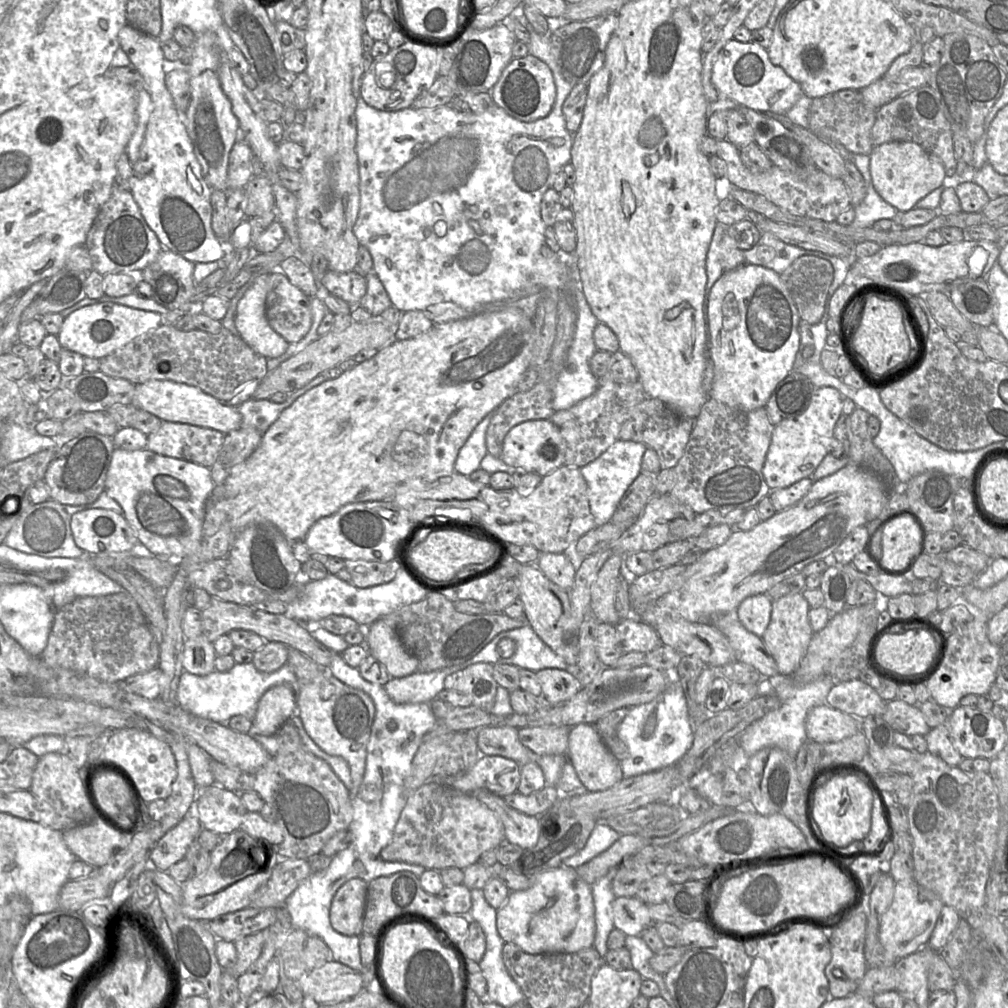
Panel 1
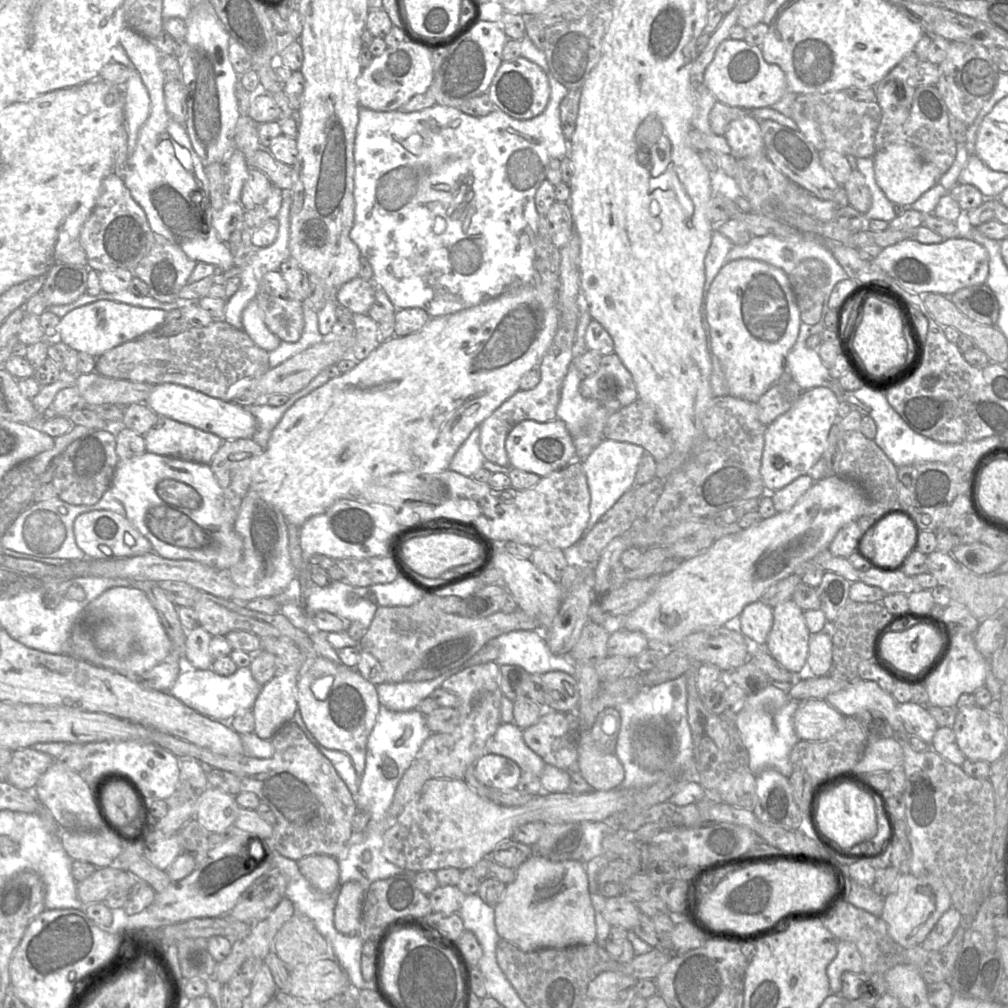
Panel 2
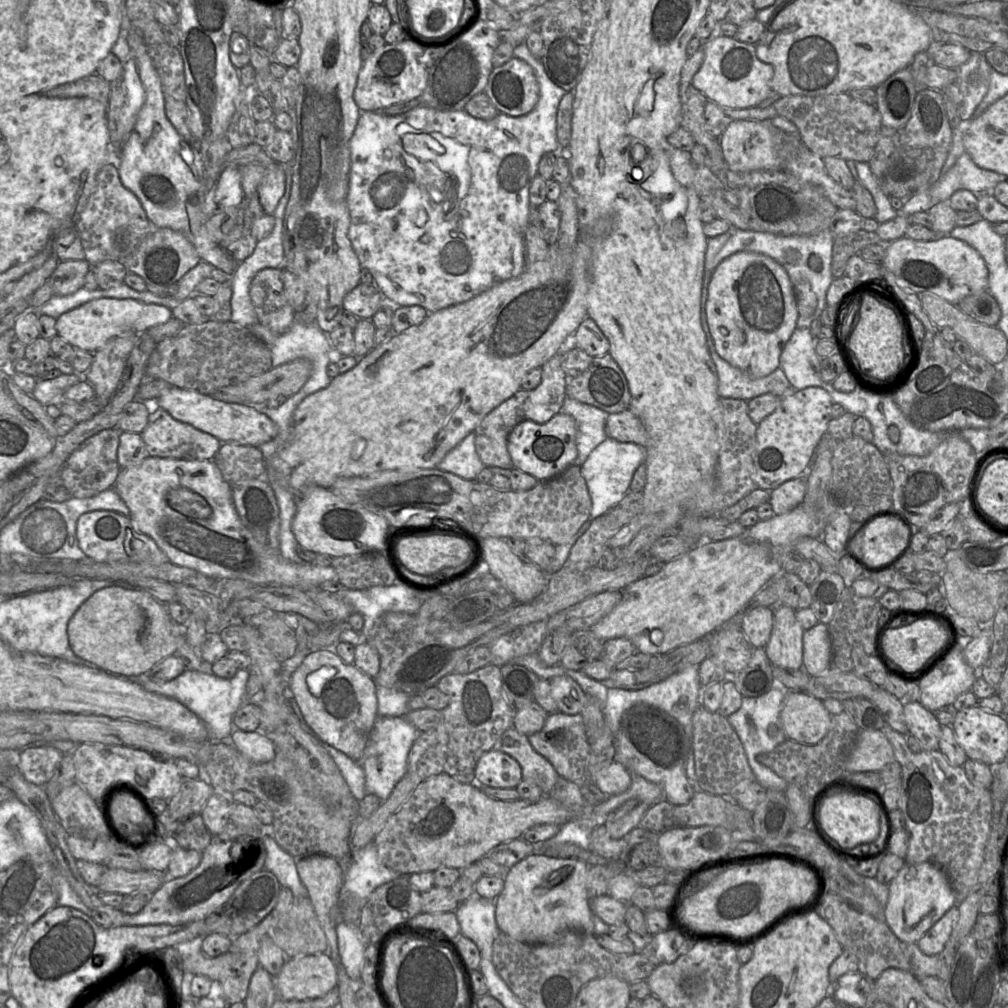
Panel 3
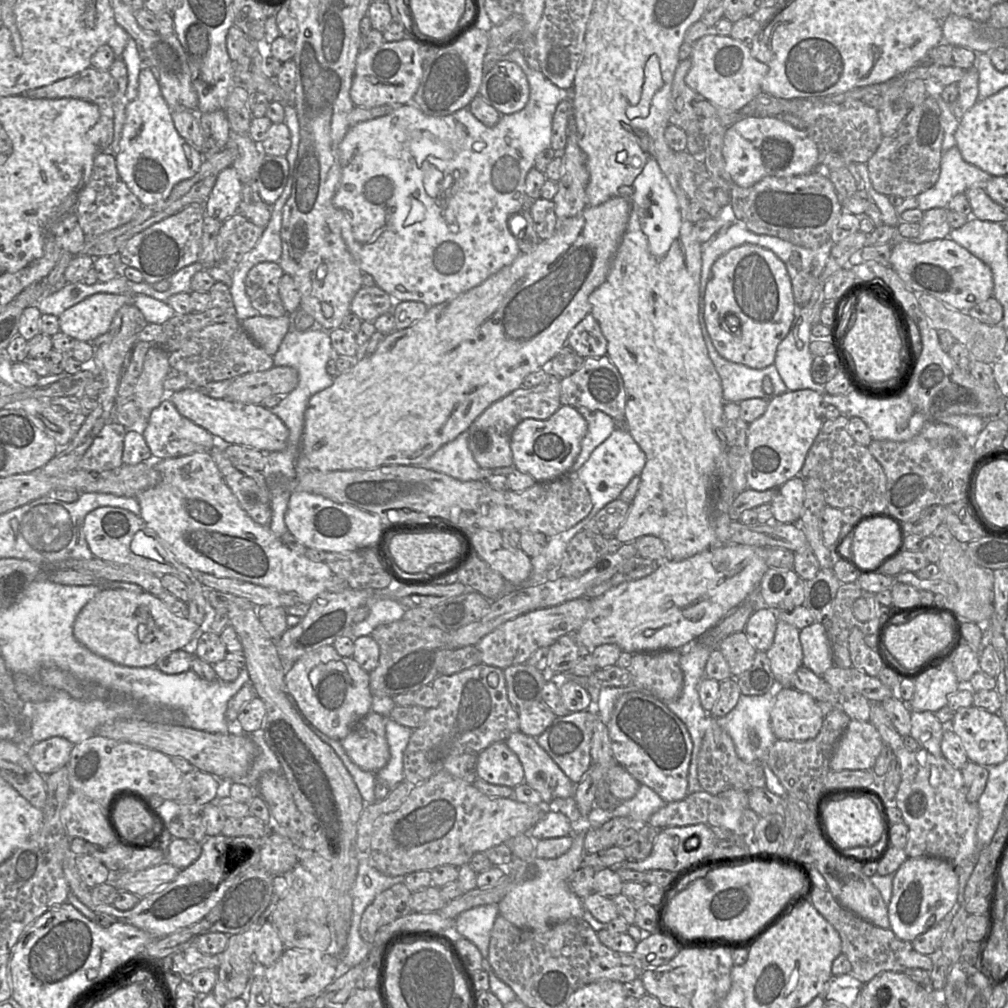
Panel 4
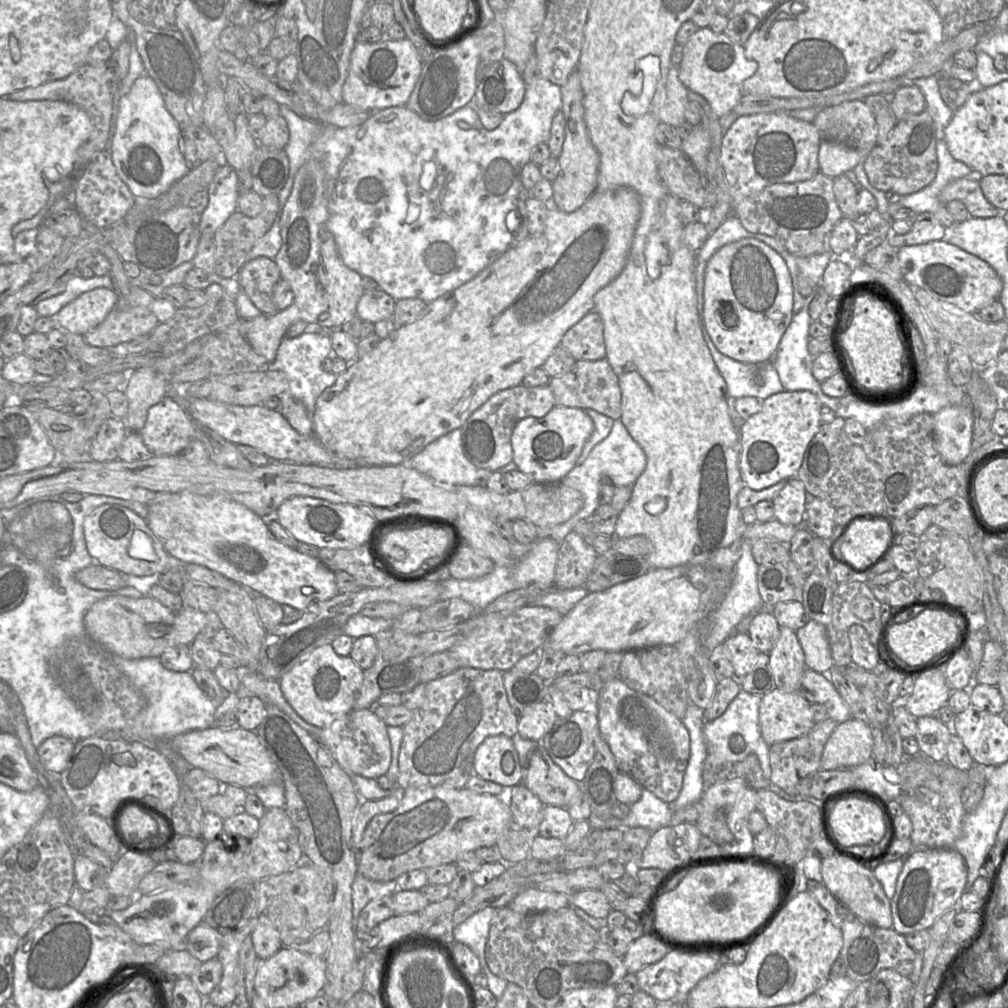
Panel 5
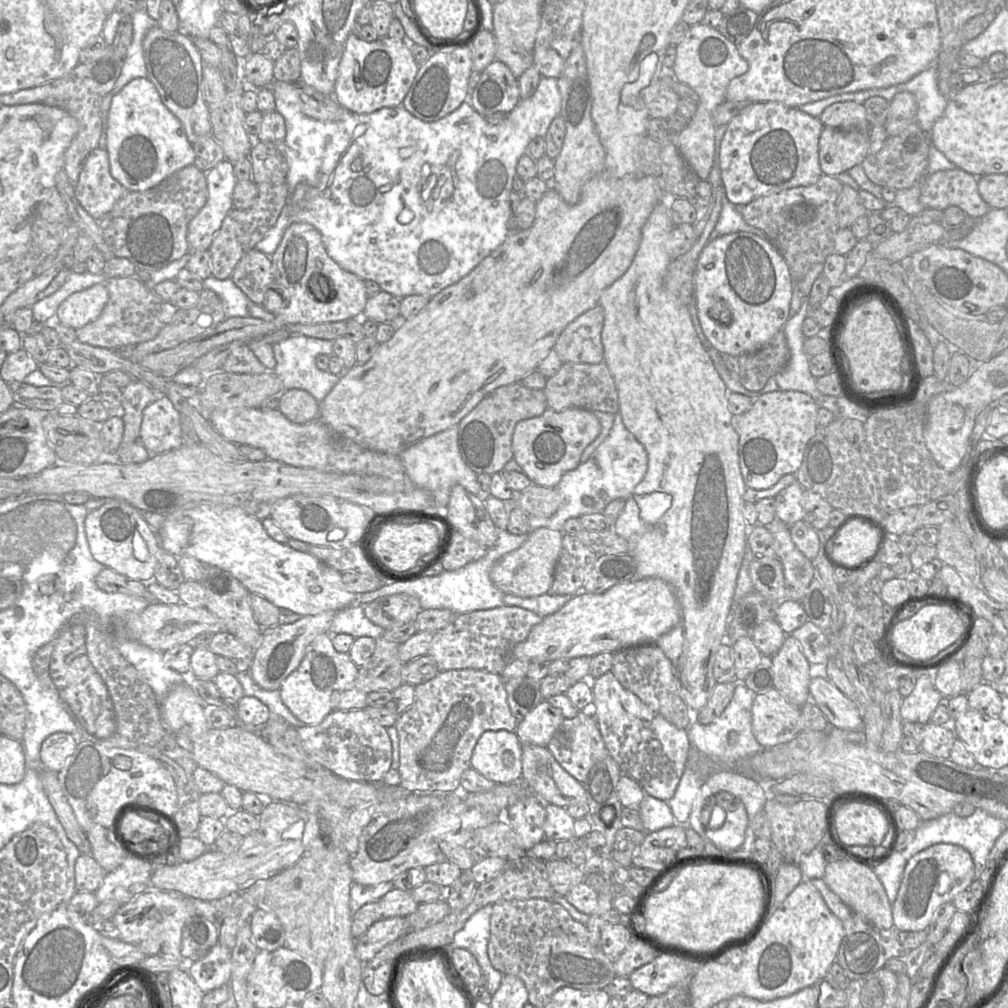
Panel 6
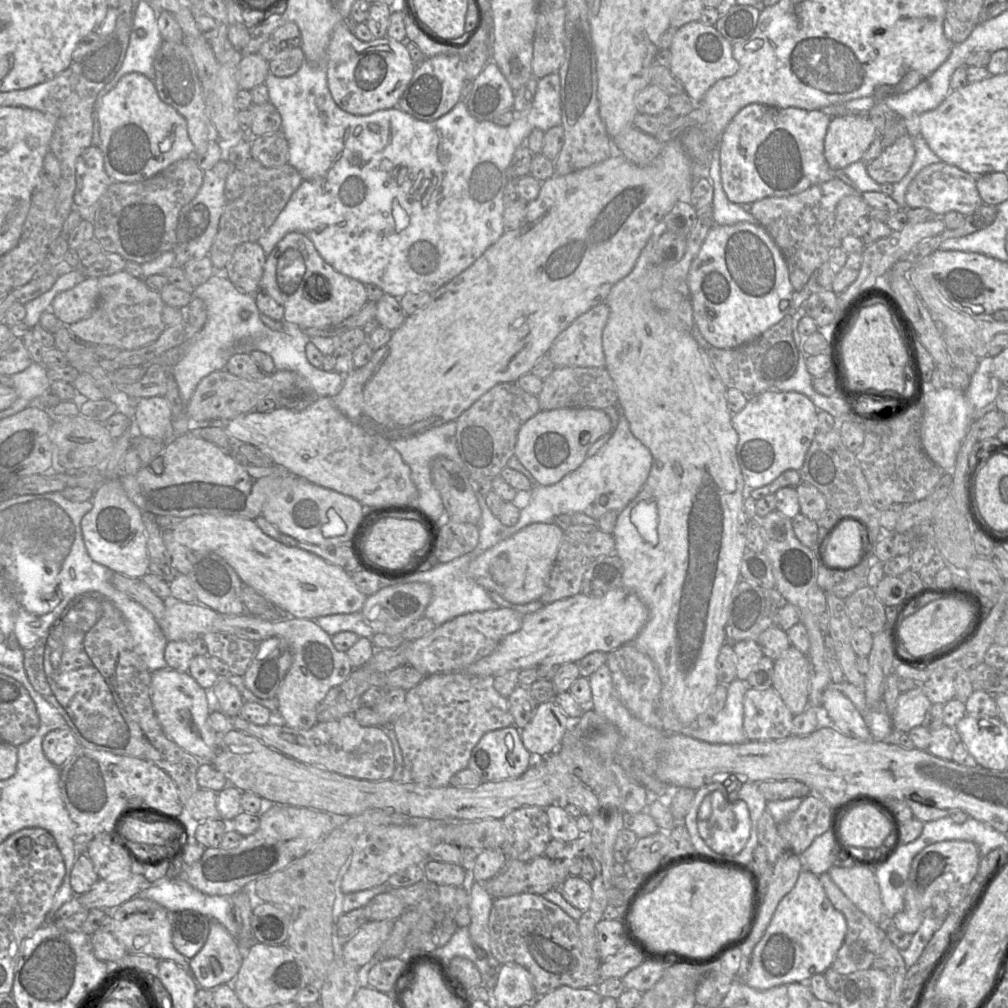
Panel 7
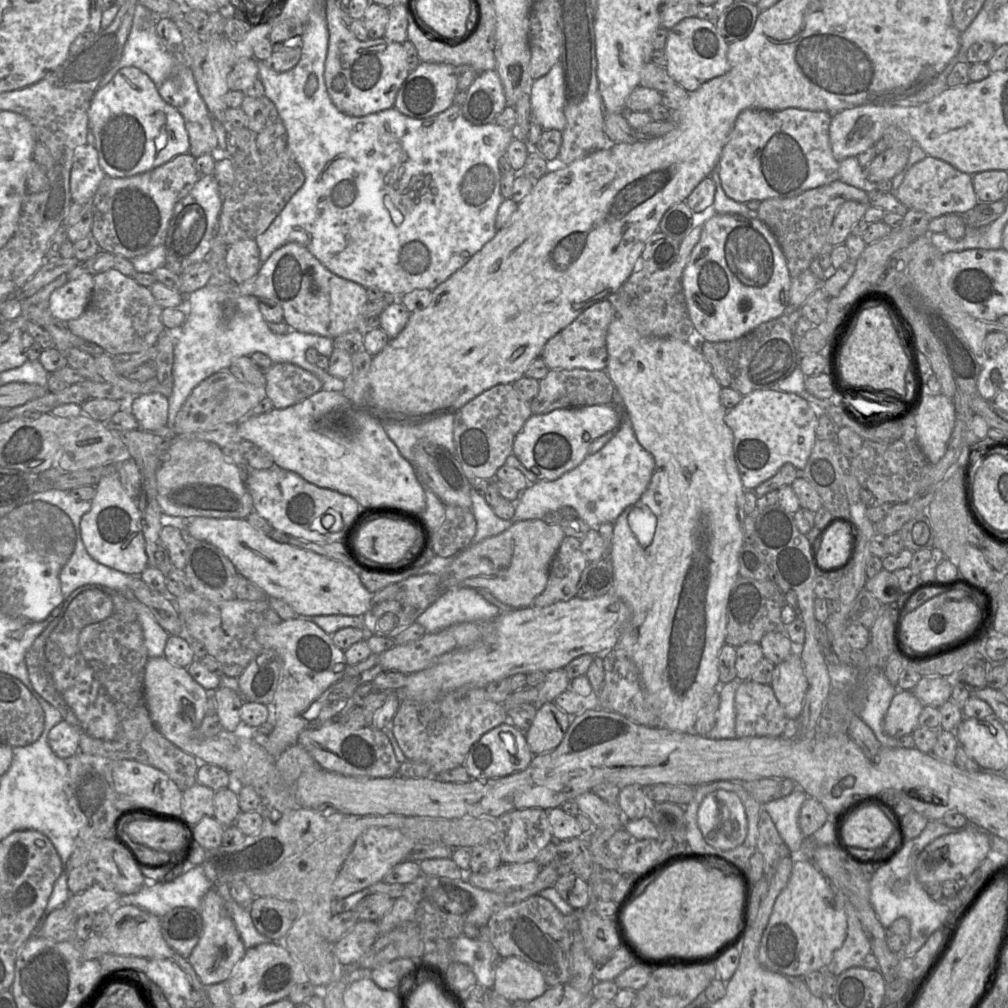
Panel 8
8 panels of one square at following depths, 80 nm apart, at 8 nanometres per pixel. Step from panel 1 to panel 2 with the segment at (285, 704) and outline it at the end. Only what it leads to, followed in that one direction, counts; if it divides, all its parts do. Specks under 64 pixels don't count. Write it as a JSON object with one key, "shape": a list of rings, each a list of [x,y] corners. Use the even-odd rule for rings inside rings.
{"shape":[[[301,665],[280,669],[262,686],[252,712],[255,734],[261,739],[271,740],[274,734],[293,719],[297,711],[297,680]]]}

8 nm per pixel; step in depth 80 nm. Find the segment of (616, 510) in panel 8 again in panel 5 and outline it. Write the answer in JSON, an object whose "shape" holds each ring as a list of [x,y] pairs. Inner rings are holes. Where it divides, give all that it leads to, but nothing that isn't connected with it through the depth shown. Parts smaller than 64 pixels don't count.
{"shape":[[[585,409],[585,412],[593,420],[593,433],[585,442],[576,466],[560,481],[578,490],[583,495],[584,504],[566,522],[548,527],[537,527],[538,538],[550,537],[558,544],[562,543],[564,538],[573,531],[579,521],[586,520],[600,506],[609,504],[618,488],[633,486],[647,463],[643,449],[631,437],[621,419],[613,420],[592,409]]]}

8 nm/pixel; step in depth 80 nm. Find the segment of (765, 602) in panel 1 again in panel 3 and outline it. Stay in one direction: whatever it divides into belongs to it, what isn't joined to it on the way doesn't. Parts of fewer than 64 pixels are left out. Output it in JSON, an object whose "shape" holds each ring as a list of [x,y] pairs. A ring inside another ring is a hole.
{"shape":[[[755,607],[743,614],[739,627],[754,648],[765,648],[771,636],[773,620],[773,607]]]}

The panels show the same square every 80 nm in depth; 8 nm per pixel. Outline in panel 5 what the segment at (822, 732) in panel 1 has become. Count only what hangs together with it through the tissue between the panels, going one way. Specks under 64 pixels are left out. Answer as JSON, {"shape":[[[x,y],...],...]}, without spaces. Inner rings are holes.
{"shape":[[[775,687],[762,695],[759,725],[764,741],[771,746],[809,733],[815,725],[810,705],[798,691]]]}

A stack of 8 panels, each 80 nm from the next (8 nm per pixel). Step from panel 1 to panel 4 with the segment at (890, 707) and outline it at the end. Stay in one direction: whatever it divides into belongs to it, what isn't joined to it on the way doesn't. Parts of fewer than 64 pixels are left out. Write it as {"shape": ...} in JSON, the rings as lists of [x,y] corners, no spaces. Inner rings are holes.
{"shape":[[[930,711],[911,712],[910,735],[919,743],[920,748],[935,756],[941,756],[941,740],[944,725]]]}

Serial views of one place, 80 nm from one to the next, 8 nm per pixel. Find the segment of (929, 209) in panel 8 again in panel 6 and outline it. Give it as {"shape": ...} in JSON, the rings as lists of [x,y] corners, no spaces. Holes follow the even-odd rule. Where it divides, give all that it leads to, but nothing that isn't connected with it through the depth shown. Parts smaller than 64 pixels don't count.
{"shape":[[[959,168],[924,176],[920,202],[925,209],[942,211],[949,206],[957,206],[967,217],[975,219],[981,218],[991,209],[979,193],[977,177]]]}

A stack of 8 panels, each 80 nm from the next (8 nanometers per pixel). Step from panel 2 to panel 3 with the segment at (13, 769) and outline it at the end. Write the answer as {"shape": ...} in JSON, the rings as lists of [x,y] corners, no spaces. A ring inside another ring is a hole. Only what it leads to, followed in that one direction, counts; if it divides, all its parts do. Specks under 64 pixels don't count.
{"shape":[[[27,746],[16,754],[16,769],[30,783],[45,786],[63,753],[51,746]]]}

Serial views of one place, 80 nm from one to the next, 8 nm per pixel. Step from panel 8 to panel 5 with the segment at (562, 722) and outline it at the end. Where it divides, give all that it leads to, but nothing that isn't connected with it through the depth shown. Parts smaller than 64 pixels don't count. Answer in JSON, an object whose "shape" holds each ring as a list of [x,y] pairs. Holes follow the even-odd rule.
{"shape":[[[543,701],[527,707],[518,721],[518,735],[525,739],[541,741],[552,729],[558,716],[553,708]]]}

